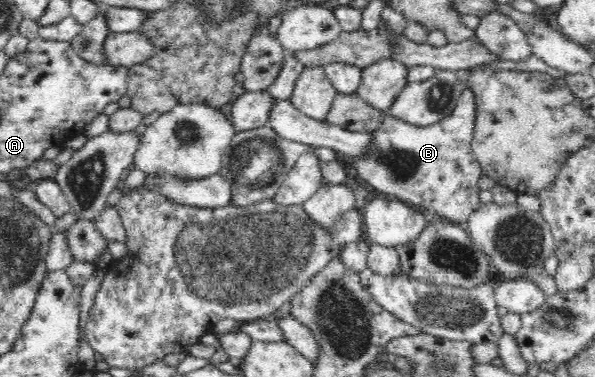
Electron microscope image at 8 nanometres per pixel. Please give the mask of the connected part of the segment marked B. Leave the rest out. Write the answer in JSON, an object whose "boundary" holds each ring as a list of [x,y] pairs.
{"boundary":[[[466,87],[458,99],[456,108],[452,110],[452,114],[427,128],[414,127],[386,113],[385,122],[382,122],[378,130],[372,133],[372,144],[370,144],[370,150],[366,152],[366,156],[362,156],[362,158],[342,157],[342,159],[356,168],[360,178],[369,182],[381,193],[384,192],[388,198],[398,199],[409,205],[420,206],[422,210],[432,210],[432,212],[439,214],[442,219],[465,225],[470,214],[481,203],[478,193],[481,190],[479,180],[483,175],[483,170],[471,149],[476,117],[474,91],[470,87]]]}

